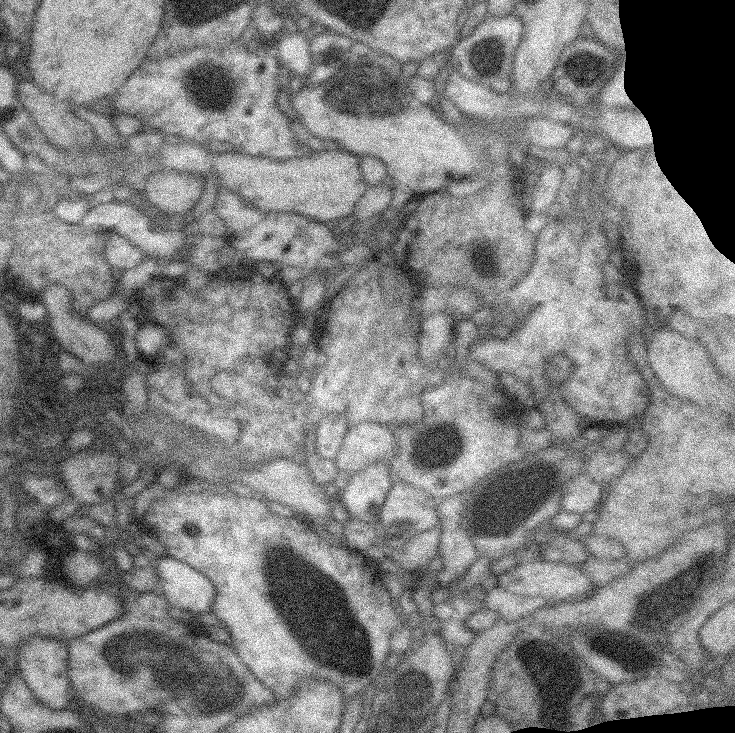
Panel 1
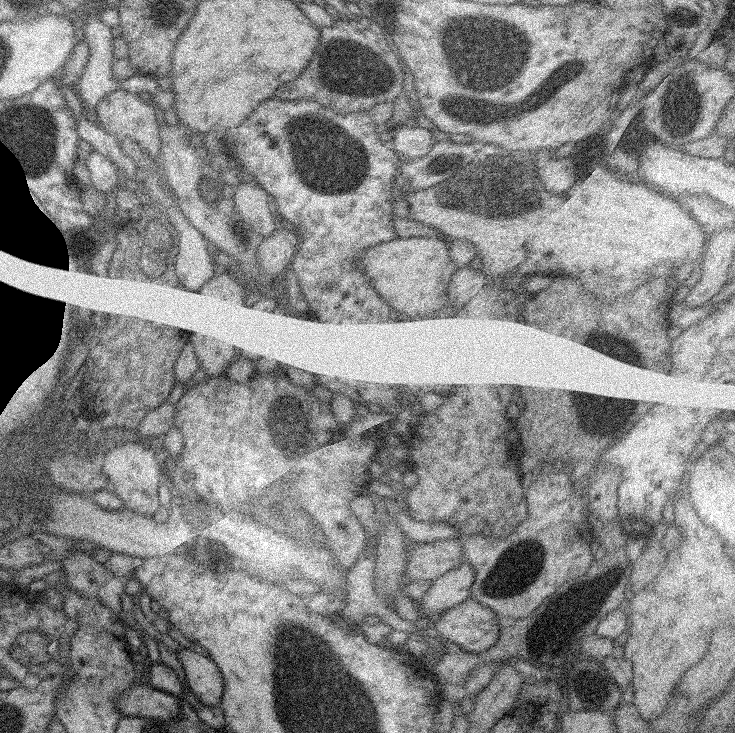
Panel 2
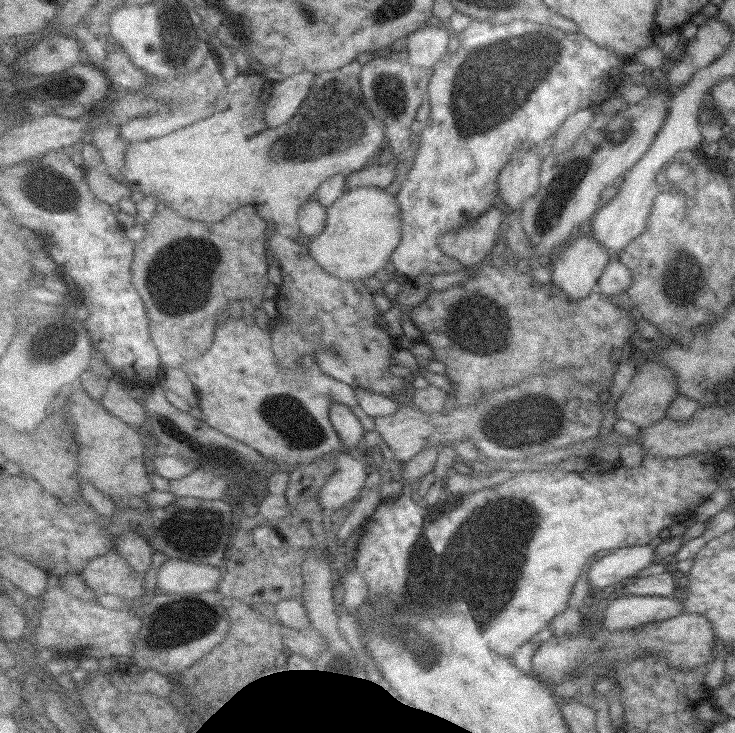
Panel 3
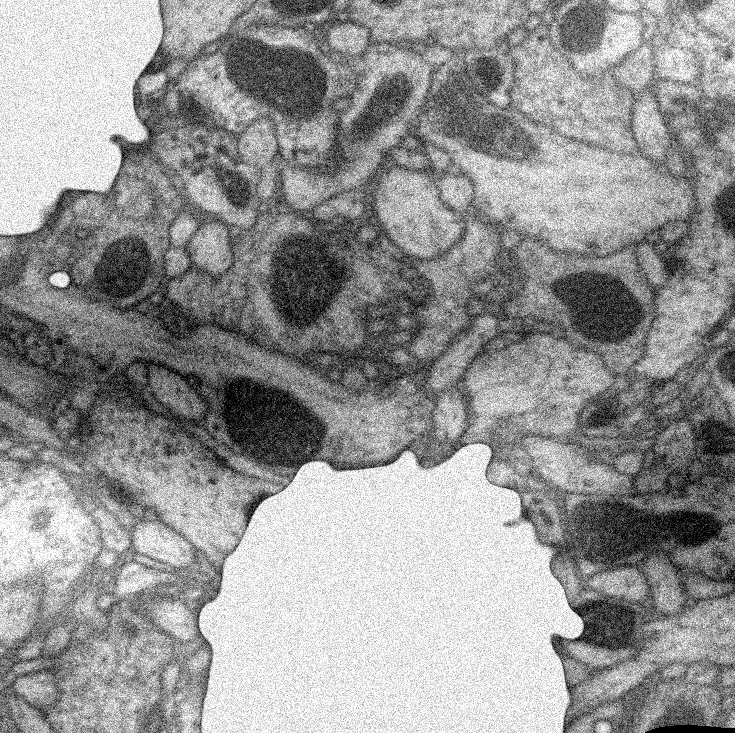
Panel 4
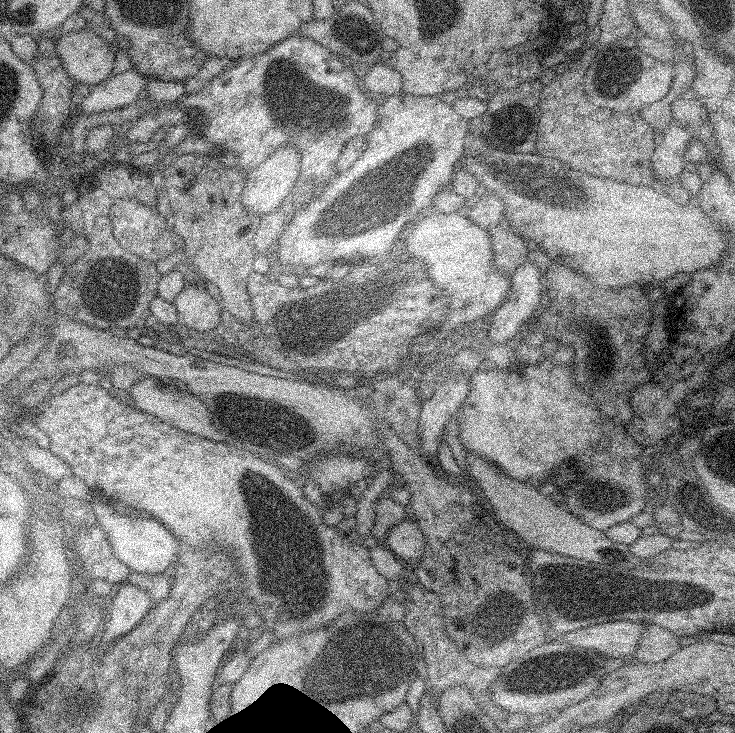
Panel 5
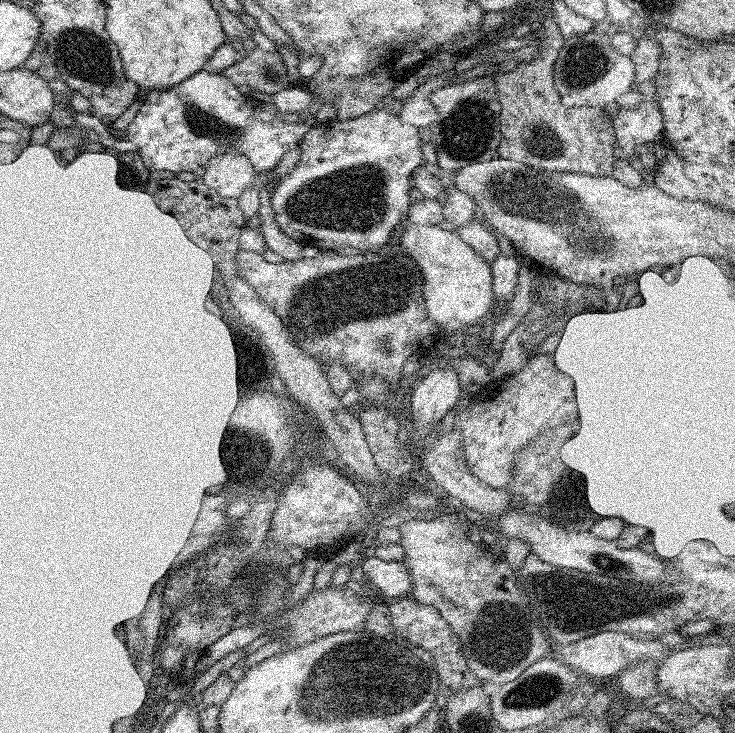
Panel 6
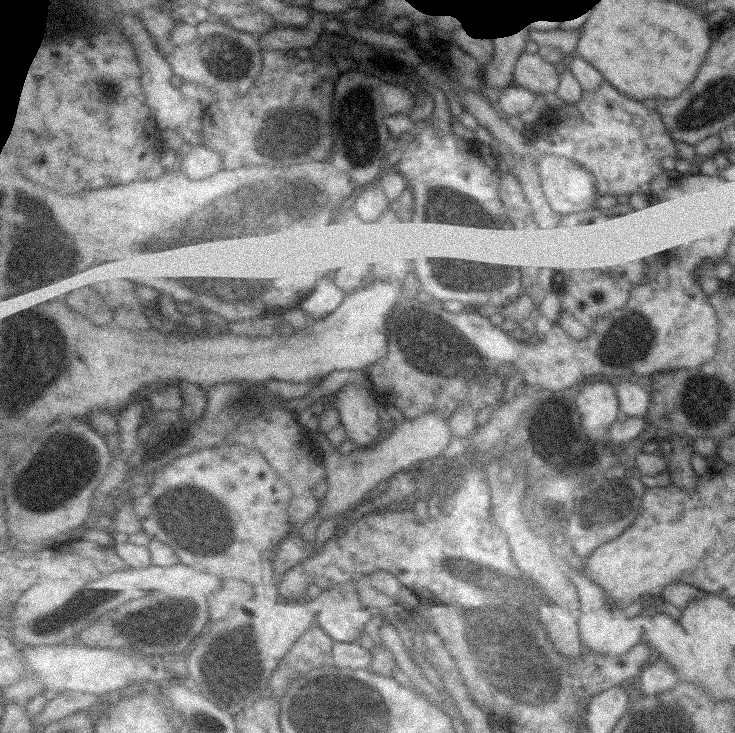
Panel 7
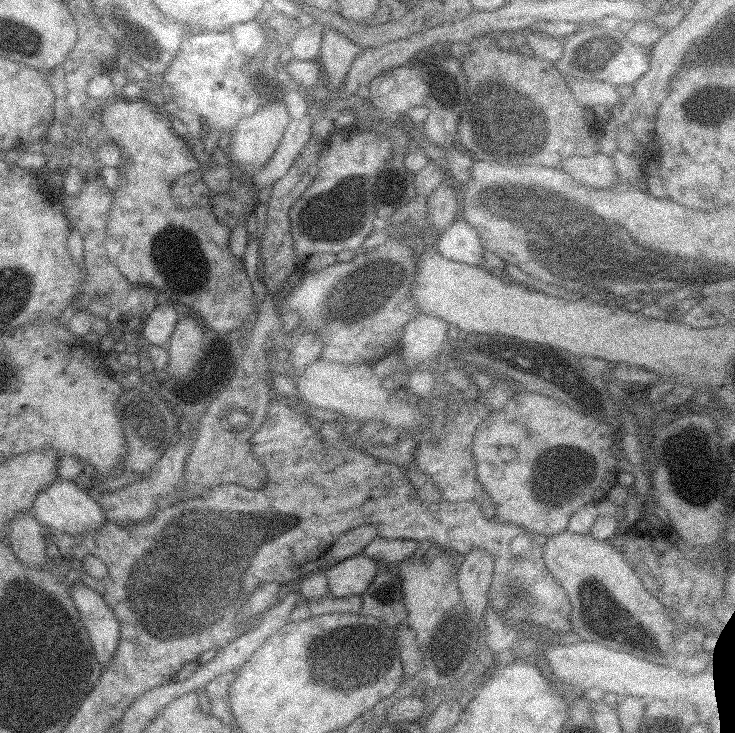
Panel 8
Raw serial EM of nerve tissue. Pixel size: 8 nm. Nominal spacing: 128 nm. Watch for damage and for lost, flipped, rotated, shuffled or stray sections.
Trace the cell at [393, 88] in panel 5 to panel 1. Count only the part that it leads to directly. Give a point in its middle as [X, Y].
[293, 51]

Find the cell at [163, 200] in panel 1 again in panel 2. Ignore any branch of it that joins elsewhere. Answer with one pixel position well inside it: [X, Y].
[274, 253]

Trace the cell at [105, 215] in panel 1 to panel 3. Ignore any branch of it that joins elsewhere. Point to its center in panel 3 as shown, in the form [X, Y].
[577, 268]

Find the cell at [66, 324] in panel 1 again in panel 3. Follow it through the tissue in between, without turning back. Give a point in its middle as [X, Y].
[647, 399]

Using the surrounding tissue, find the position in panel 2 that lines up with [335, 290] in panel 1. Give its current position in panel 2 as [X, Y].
[412, 418]

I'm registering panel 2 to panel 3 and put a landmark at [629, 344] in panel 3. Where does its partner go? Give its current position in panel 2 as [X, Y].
[164, 434]

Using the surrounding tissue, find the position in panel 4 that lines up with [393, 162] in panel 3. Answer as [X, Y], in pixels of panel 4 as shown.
[381, 141]

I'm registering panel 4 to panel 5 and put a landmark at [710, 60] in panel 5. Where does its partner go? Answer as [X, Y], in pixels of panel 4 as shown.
[685, 8]

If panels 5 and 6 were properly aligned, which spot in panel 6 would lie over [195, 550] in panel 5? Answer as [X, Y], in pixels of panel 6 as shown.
[174, 595]

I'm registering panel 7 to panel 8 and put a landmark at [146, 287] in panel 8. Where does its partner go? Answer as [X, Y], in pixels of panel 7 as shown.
[661, 378]

